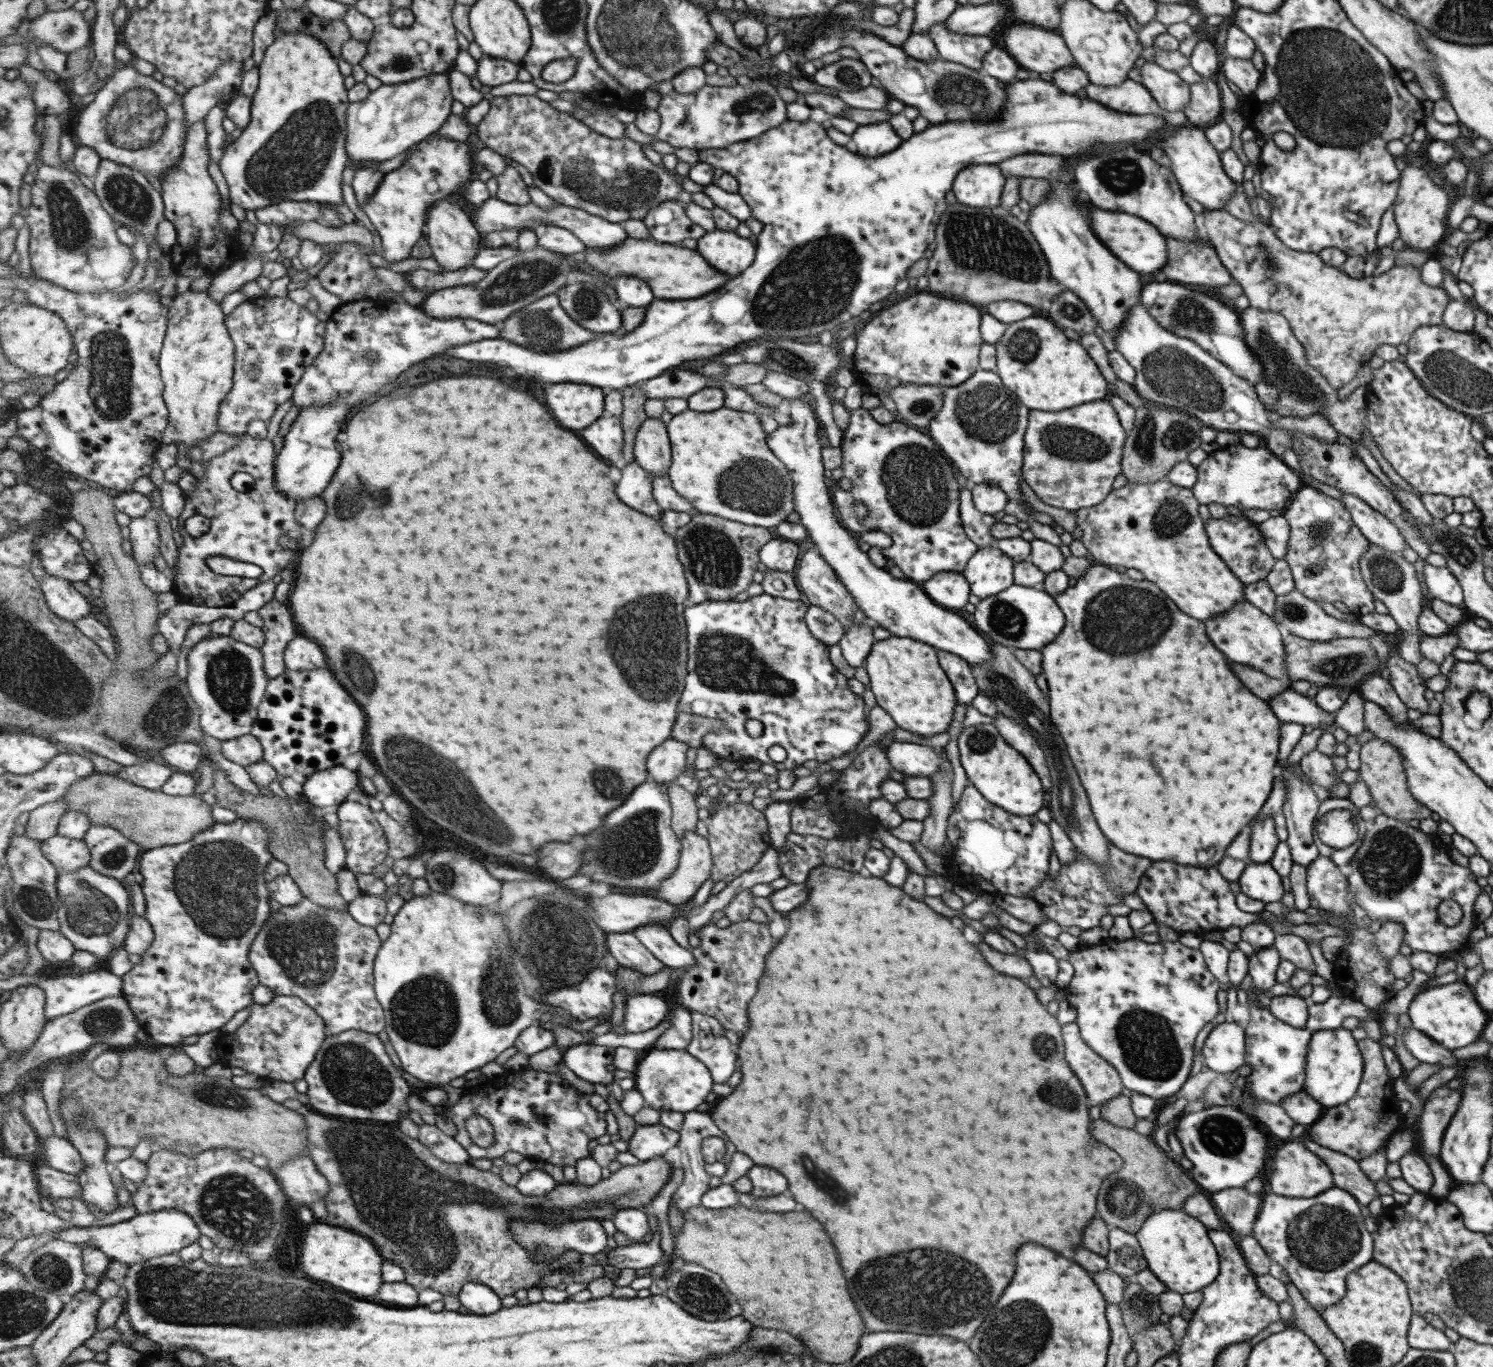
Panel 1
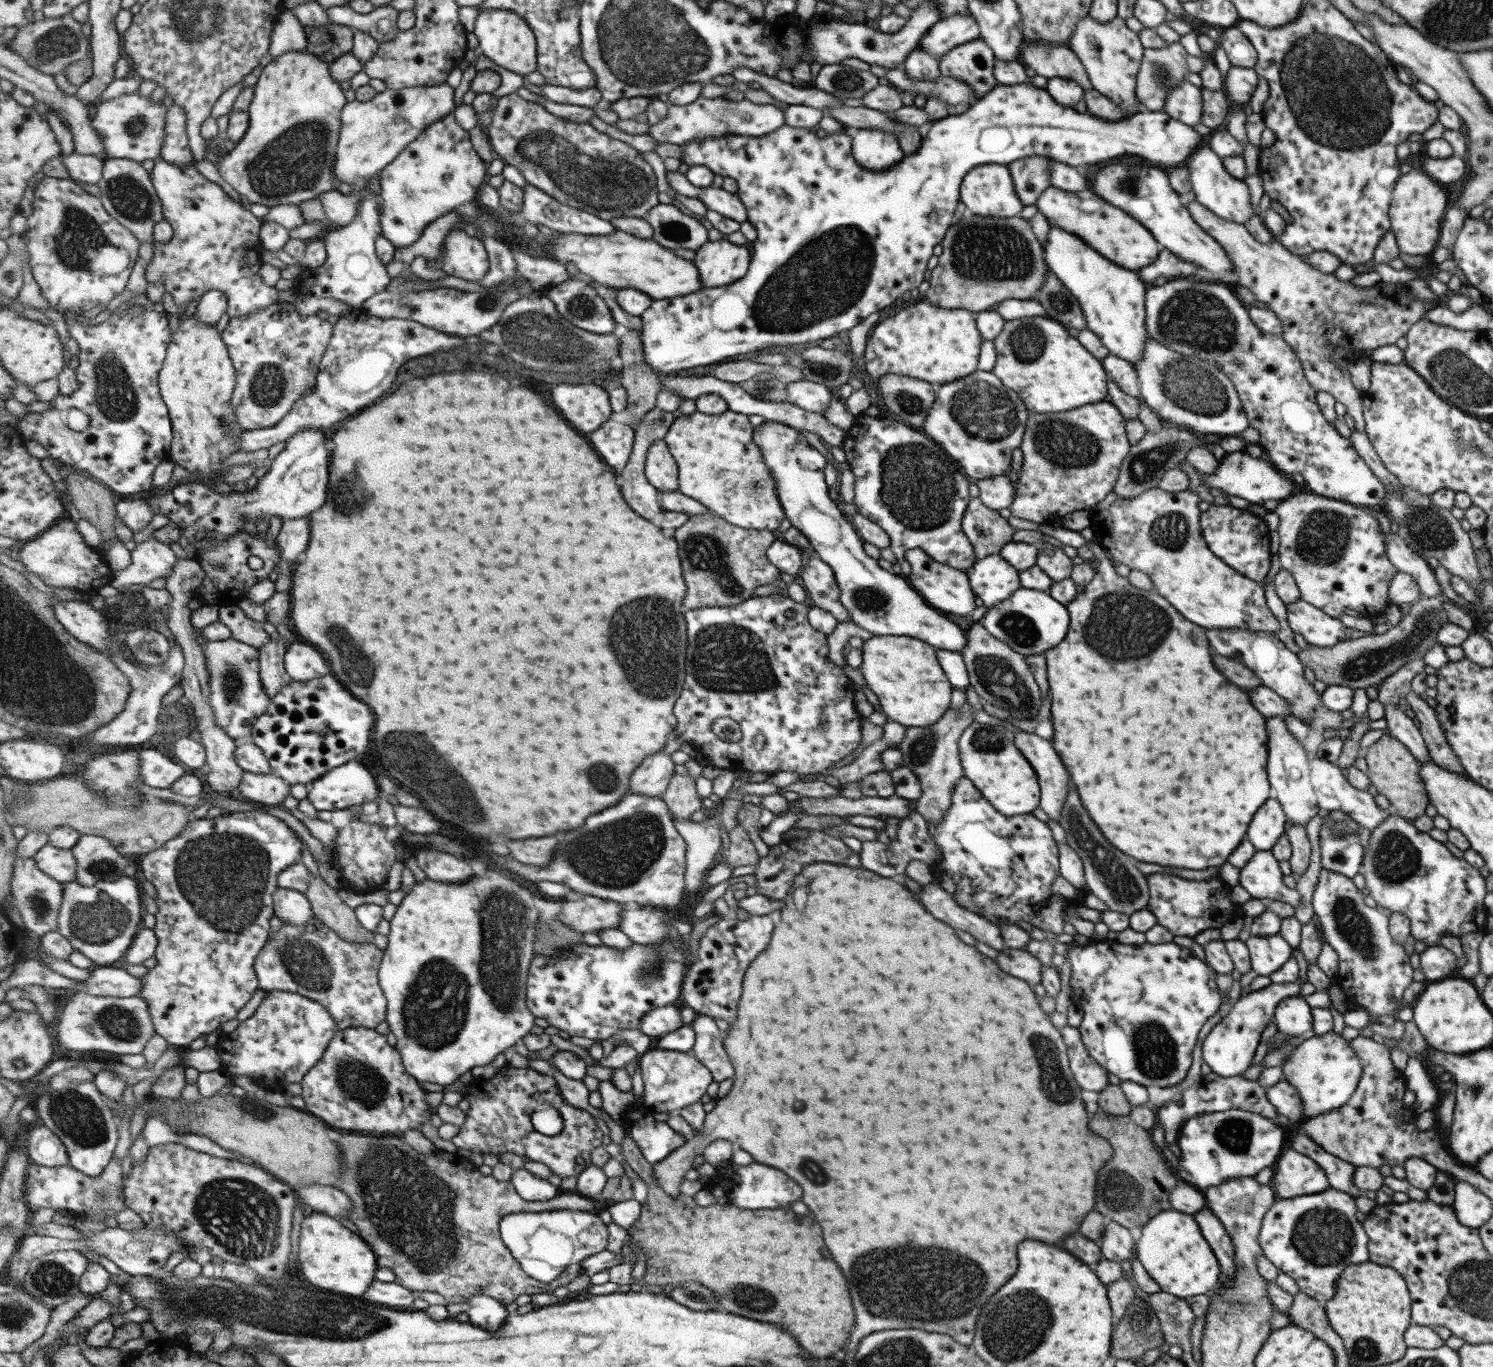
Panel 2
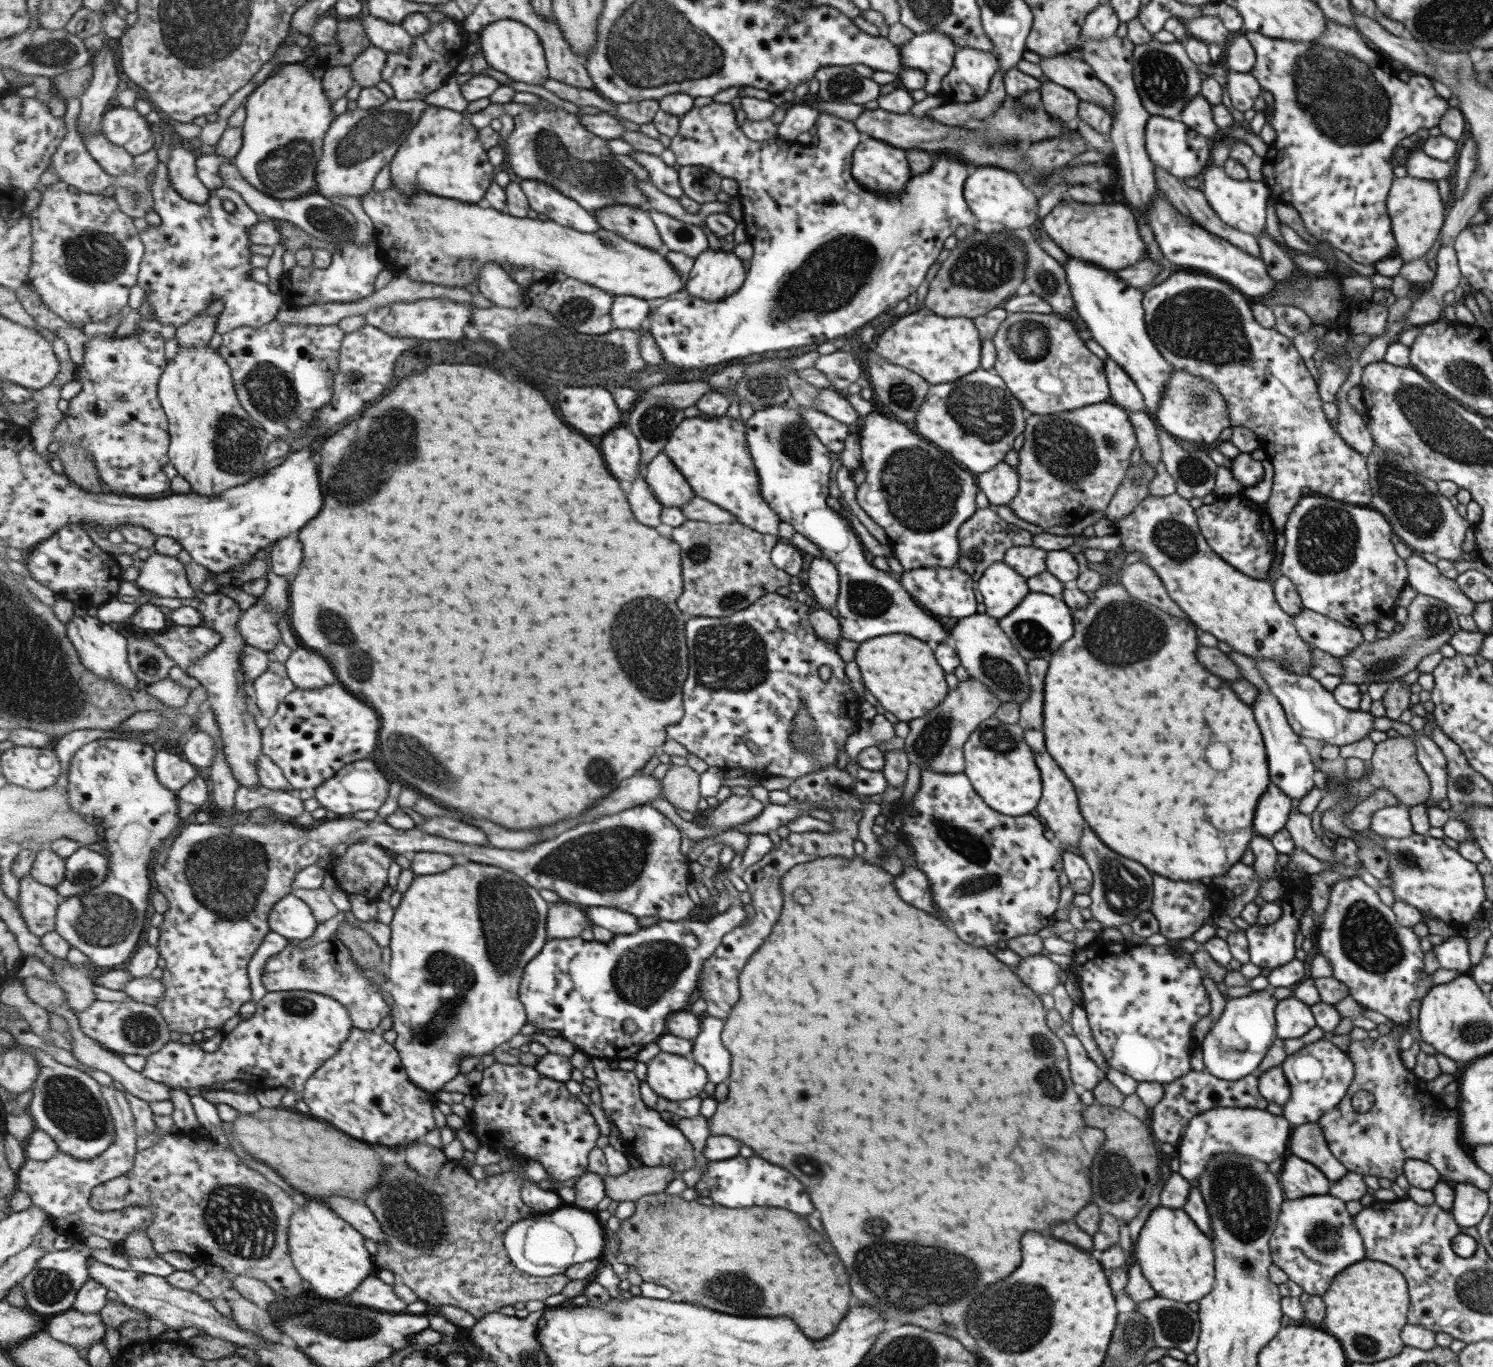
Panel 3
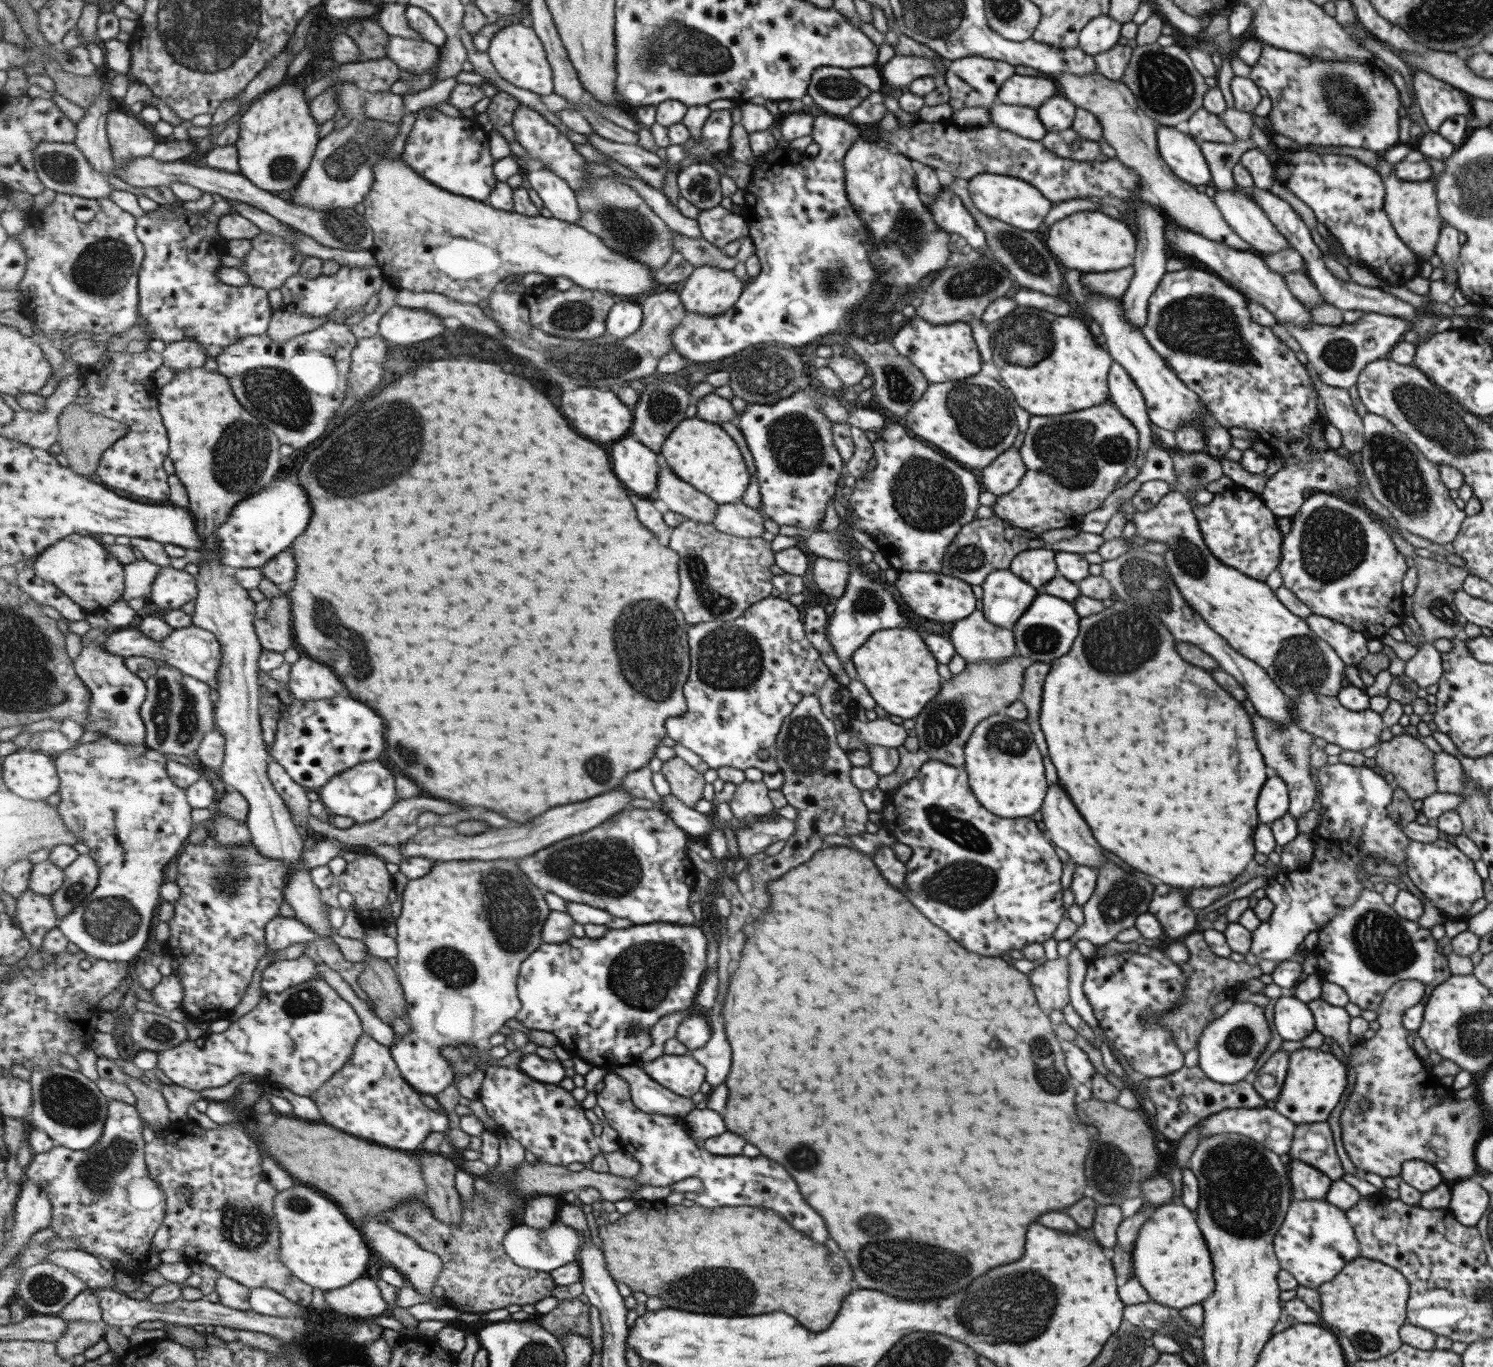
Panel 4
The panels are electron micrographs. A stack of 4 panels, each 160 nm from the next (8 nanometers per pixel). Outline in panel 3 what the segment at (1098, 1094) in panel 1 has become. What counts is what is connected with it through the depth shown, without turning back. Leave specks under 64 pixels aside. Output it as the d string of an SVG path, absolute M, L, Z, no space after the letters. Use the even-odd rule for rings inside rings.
M1060 1033L1060 1040L1067 1053L1068 1071L1073 1084L1081 1086L1081 1090L1091 1091L1100 1080L1105 1079L1105 1073L1087 1057L1083 1045L1075 1035Z

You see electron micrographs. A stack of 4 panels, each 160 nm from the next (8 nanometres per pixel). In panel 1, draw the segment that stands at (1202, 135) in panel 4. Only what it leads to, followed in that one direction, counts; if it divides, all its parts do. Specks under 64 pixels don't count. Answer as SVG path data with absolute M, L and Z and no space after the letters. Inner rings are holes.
M1140 61L1140 84L1143 85L1159 108L1169 112L1182 111L1190 102L1189 85L1176 72L1167 71L1154 62Z

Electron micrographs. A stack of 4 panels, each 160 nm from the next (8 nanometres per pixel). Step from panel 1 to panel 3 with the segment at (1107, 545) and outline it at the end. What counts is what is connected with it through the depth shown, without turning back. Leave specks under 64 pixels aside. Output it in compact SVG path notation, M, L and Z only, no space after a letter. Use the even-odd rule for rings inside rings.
M1177 493L1167 496L1148 494L1129 514L1112 523L1114 524L1113 534L1120 535L1121 545L1125 546L1125 551L1141 553L1139 560L1145 561L1155 571L1171 600L1174 600L1175 604L1188 616L1196 629L1211 634L1218 642L1223 642L1233 648L1234 652L1251 657L1251 659L1271 659L1277 665L1283 665L1293 675L1310 676L1309 669L1314 667L1311 662L1312 646L1297 636L1292 616L1283 612L1283 609L1275 602L1269 581L1245 576L1221 560L1201 536L1194 509L1187 499Z

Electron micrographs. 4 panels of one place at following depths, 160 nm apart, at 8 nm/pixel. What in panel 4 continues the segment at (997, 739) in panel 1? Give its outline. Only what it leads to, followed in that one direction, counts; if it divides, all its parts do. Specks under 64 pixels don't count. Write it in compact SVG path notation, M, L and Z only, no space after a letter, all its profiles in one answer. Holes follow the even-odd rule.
M1003 712L988 716L973 727L964 744L962 768L977 802L999 818L1031 817L1039 810L1047 790L1041 756L1035 748L1031 730L1025 721L1009 718Z

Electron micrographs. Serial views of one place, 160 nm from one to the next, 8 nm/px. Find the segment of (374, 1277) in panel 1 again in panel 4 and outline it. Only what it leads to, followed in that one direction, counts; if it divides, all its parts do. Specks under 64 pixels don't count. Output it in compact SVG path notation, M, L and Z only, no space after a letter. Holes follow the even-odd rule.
M299 1184L297 1188L279 1192L275 1200L275 1218L279 1220L281 1231L282 1261L303 1282L326 1292L343 1288L365 1276L371 1250L361 1232L329 1198L323 1198L319 1192Z

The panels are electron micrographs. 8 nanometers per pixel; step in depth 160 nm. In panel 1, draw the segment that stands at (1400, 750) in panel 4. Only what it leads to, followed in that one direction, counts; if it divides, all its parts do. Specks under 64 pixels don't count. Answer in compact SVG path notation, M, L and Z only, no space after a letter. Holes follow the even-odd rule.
M1377 737L1363 743L1360 746L1357 772L1367 785L1375 807L1381 810L1385 816L1404 822L1430 818L1432 812L1426 806L1419 804L1408 791L1406 775L1403 772L1403 766L1401 766L1401 755L1398 748L1391 743Z

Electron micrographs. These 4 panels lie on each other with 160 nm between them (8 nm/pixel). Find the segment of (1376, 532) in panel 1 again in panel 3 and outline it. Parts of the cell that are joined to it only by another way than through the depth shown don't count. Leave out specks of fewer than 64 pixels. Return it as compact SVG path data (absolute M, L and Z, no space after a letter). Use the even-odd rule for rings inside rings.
M1411 553L1404 565L1407 569L1406 584L1415 592L1446 602L1458 615L1471 616L1476 609L1476 602L1469 600L1453 579L1441 575L1437 567L1425 561L1420 554Z

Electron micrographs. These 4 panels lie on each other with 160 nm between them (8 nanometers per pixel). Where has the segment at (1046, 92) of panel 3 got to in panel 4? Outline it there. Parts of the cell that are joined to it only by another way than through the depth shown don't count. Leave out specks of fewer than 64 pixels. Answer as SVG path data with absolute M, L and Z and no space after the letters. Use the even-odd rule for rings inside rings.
M1060 94L1045 100L1043 104L1036 108L1039 122L1046 131L1061 131L1070 128L1074 117L1073 106L1065 97Z

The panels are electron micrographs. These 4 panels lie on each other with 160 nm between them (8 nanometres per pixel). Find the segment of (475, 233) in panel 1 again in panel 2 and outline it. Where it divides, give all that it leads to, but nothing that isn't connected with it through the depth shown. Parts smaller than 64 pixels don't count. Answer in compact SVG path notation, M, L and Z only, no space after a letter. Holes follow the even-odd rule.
M456 226L445 240L443 271L479 284L491 268L490 253L480 237Z

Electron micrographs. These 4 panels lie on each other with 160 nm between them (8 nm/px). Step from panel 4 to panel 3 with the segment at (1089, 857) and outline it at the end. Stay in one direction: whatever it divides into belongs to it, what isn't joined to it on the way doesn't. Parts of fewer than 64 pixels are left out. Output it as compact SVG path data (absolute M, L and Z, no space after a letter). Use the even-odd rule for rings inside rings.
M1041 752L1035 754L1035 764L1041 772L1041 798L1037 804L1037 814L1045 825L1046 830L1054 834L1055 838L1063 844L1063 846L1078 846L1079 837L1084 829L1083 818L1077 810L1077 798L1073 792L1073 786L1069 784L1069 780L1063 776L1063 772L1055 766L1055 762L1051 760L1049 754Z

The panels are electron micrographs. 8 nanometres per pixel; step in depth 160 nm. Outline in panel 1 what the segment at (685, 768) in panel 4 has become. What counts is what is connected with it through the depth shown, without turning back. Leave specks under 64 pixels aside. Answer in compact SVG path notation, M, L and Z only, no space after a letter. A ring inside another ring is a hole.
M670 783L670 799L672 802L673 826L680 839L687 831L696 831L699 822L699 806L697 793L687 792L681 784Z

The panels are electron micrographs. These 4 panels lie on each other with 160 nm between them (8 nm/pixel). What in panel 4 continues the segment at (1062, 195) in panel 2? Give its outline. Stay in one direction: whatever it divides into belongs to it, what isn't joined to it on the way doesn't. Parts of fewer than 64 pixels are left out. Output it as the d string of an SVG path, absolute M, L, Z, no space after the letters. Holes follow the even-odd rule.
M1077 212L1041 232L1049 252L1065 266L1079 272L1107 272L1125 268L1133 260L1133 234L1129 228L1099 212Z

